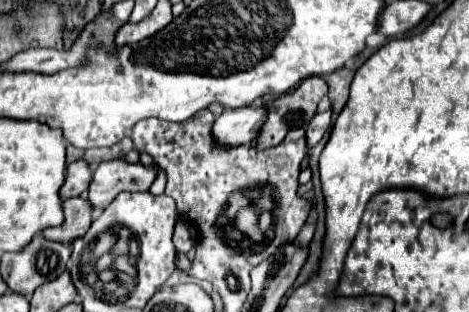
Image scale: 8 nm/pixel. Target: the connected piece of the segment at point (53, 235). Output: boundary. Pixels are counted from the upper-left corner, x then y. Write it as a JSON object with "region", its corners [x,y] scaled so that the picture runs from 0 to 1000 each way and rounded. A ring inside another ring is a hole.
{"region":[[[154,631],[136,644],[136,715],[128,728],[107,728],[94,740],[94,760],[107,772],[154,779],[162,760],[175,760],[196,721],[196,657],[188,638]]]}

